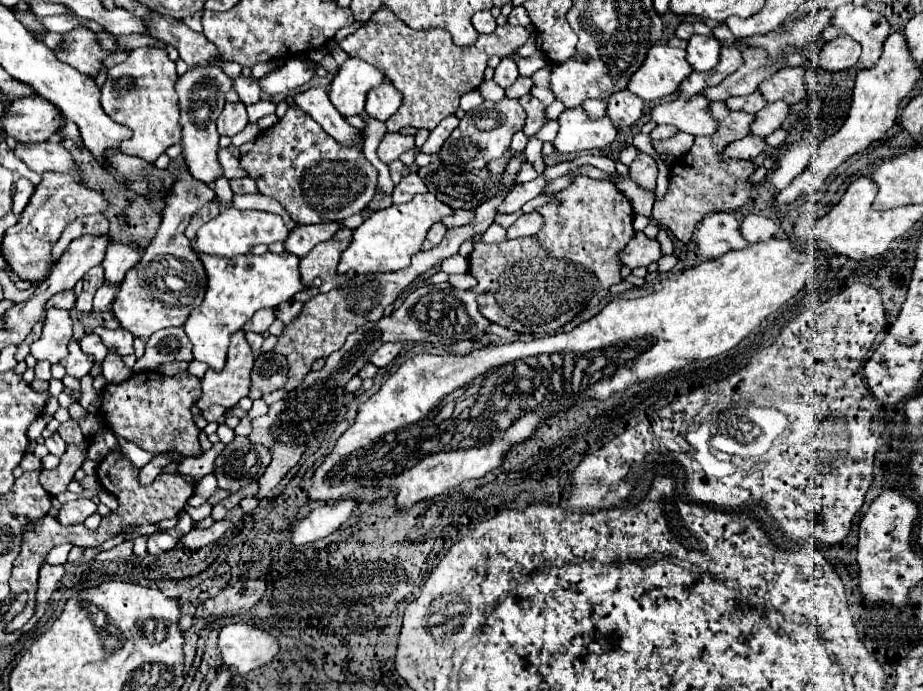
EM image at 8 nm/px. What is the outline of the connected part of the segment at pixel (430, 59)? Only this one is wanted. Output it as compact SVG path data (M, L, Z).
M391 10L375 12L361 28L341 42L341 48L353 58L367 60L377 66L387 80L403 92L401 108L385 122L387 132L399 132L403 126L433 130L445 116L455 114L459 98L465 92L475 90L483 82L489 56L509 56L529 40L529 30L515 26L497 26L491 34L479 34L471 46L455 46L451 34L439 28L411 30L407 24L391 14Z

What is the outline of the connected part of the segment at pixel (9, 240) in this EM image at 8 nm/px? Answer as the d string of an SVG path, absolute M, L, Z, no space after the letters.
M47 172L41 176L41 182L37 184L29 204L25 206L19 222L7 230L1 242L1 254L5 262L9 264L9 272L17 276L19 280L41 280L47 276L51 268L51 248L55 242L61 238L63 230L67 224L71 224L75 218L85 216L85 214L99 214L109 208L107 198L83 186L81 182L57 174L57 172Z

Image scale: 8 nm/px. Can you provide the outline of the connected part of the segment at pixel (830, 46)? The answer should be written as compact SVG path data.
M841 34L831 42L825 42L825 46L819 52L819 66L835 72L835 70L847 70L857 64L861 54L859 42L855 42L851 36Z

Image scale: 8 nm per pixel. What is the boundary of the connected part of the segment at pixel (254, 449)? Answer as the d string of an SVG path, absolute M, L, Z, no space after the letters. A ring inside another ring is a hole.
M235 436L233 442L227 444L225 450L217 456L213 474L217 476L217 486L221 490L227 490L229 494L233 494L233 492L239 492L243 486L257 482L261 478L261 474L265 472L269 462L271 462L271 450L269 448L265 448L261 444L251 444L245 436Z

